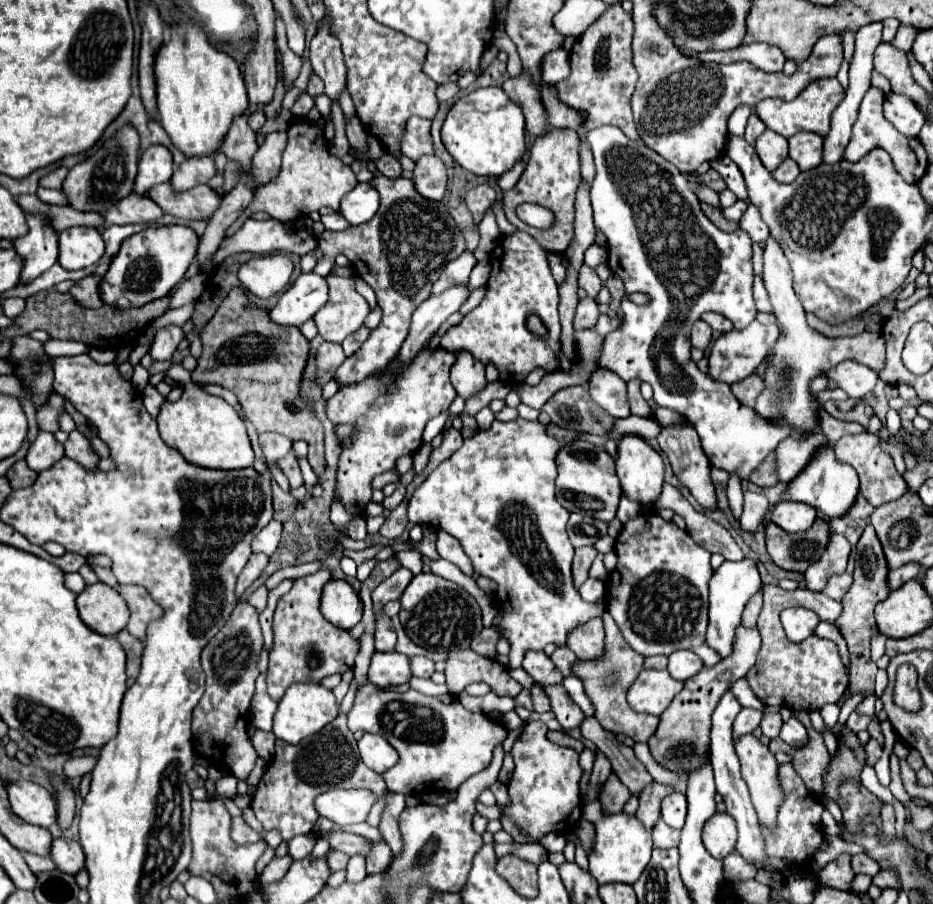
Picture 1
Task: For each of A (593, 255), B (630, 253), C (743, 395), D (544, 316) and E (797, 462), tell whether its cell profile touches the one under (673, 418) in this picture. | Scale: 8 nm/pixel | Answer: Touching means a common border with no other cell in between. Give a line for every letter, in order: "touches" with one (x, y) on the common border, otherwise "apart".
A: apart
B: touches (690, 422)
C: apart
D: apart
E: apart

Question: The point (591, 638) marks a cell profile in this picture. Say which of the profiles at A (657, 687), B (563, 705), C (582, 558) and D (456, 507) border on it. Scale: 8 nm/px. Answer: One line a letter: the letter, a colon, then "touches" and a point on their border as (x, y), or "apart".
A: apart
B: apart
C: apart
D: touches (578, 625)

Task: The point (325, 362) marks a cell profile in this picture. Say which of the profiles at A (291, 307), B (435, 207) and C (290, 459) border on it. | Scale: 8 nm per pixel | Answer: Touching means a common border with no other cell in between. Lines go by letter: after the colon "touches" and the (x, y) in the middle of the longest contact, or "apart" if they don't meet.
A: apart
B: touches (338, 367)
C: apart

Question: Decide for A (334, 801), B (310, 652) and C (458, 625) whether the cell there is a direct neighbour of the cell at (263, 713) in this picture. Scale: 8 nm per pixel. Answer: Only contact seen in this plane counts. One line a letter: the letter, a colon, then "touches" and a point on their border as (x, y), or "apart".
A: apart
B: touches (267, 690)
C: apart

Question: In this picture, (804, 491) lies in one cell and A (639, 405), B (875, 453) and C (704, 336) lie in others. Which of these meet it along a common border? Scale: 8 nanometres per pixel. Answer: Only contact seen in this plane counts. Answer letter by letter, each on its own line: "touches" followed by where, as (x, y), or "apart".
A: apart
B: touches (847, 464)
C: apart

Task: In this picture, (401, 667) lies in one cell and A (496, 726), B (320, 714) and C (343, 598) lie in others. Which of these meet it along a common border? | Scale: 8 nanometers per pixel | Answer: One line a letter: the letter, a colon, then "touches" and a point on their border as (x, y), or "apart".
A: touches (374, 685)
B: apart
C: apart

